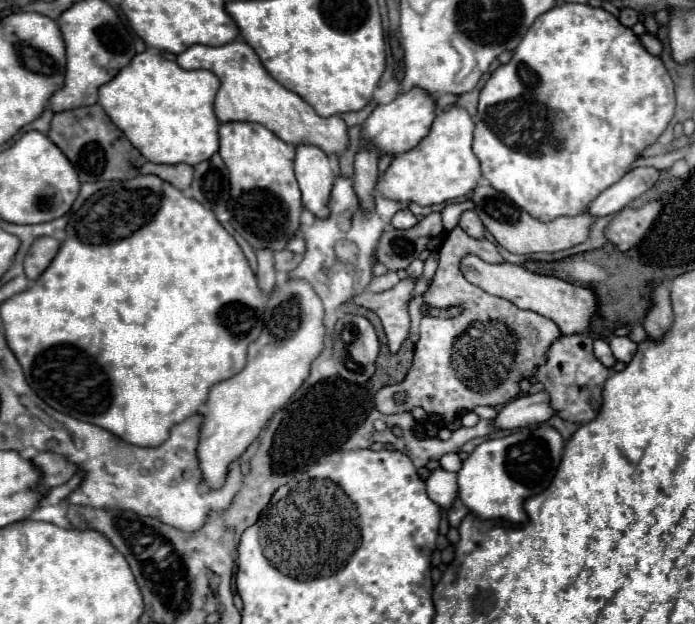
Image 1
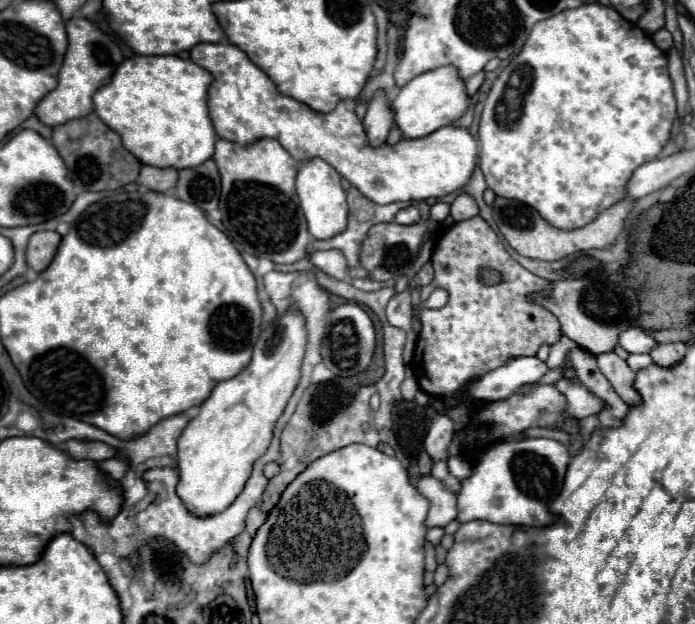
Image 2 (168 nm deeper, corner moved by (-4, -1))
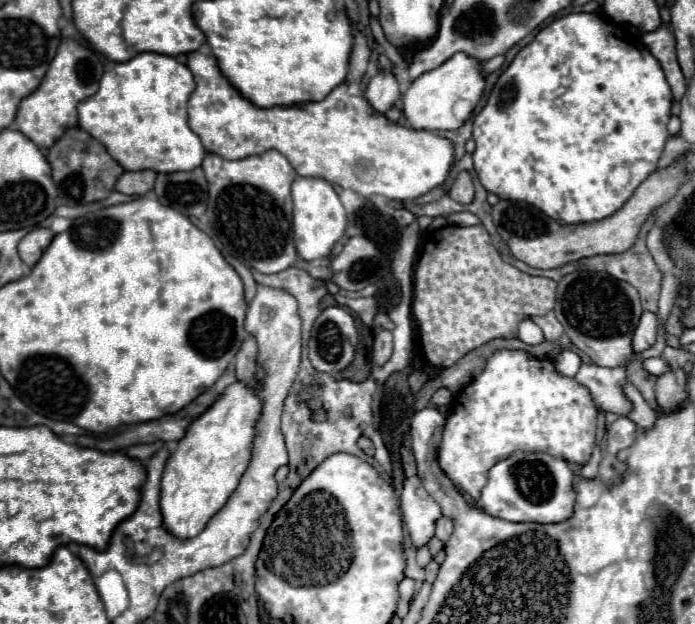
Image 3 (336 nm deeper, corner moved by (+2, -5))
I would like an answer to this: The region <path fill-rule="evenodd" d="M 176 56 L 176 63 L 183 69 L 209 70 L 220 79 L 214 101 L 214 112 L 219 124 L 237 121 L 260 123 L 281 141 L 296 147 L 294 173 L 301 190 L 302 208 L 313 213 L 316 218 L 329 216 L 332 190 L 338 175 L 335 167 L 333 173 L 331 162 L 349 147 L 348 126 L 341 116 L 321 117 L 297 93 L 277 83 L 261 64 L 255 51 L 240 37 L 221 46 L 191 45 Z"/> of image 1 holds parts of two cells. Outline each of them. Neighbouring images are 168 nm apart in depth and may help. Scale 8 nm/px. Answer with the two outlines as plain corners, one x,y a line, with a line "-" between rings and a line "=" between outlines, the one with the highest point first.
238,37
221,46
191,45
184,53
176,55
176,63
186,70
205,69
220,79
220,87
214,101
214,112
219,124
232,122
260,123
276,137
289,145
314,145
330,159
338,157
349,147
348,126
340,115
321,117
293,91
277,83
259,56
=
298,145
294,159
294,173
297,184
301,190
302,208
313,213
315,217
324,219
330,214
330,200
332,200
332,190
338,175
335,167
334,173
331,169
332,159
324,151
314,145

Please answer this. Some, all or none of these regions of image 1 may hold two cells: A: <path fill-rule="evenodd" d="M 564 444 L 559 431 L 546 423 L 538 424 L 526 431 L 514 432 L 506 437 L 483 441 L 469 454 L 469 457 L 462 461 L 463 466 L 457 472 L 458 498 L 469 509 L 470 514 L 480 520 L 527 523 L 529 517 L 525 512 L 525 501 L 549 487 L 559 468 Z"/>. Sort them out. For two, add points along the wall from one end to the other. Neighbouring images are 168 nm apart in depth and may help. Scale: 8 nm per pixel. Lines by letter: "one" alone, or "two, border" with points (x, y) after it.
A: one

